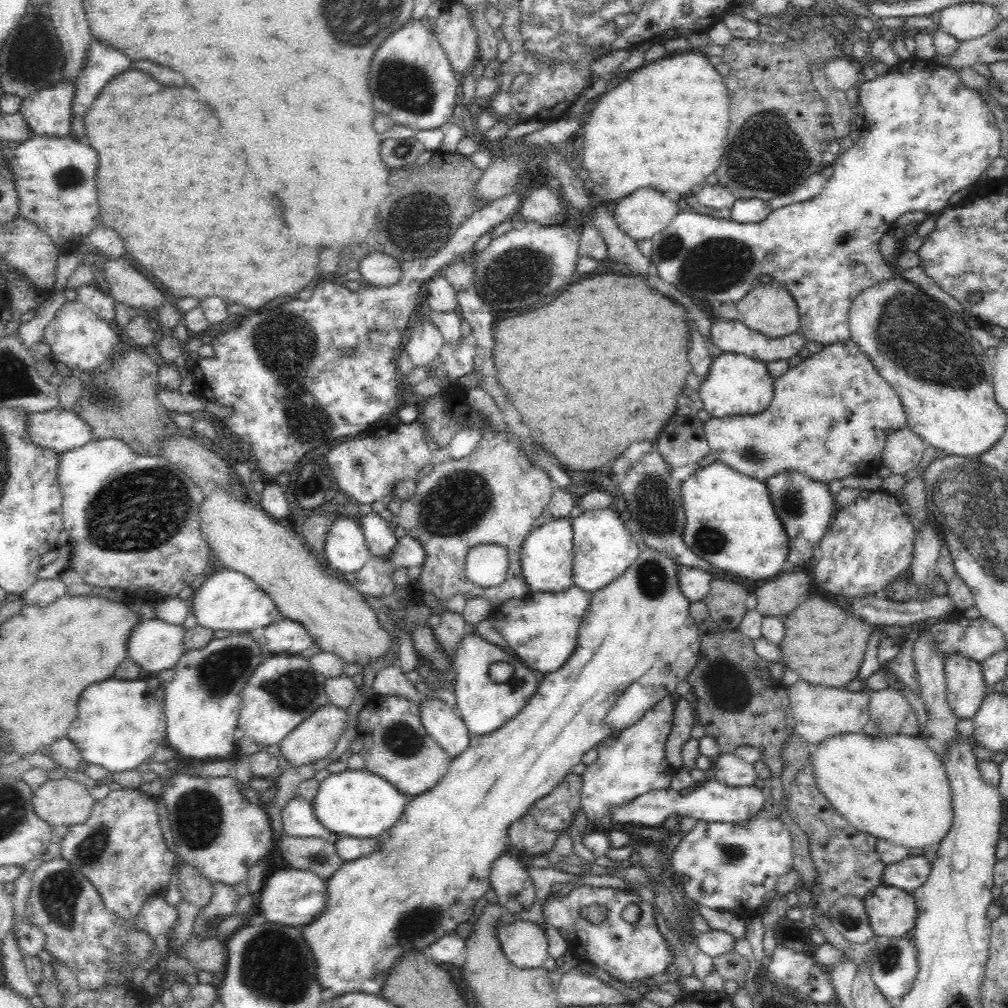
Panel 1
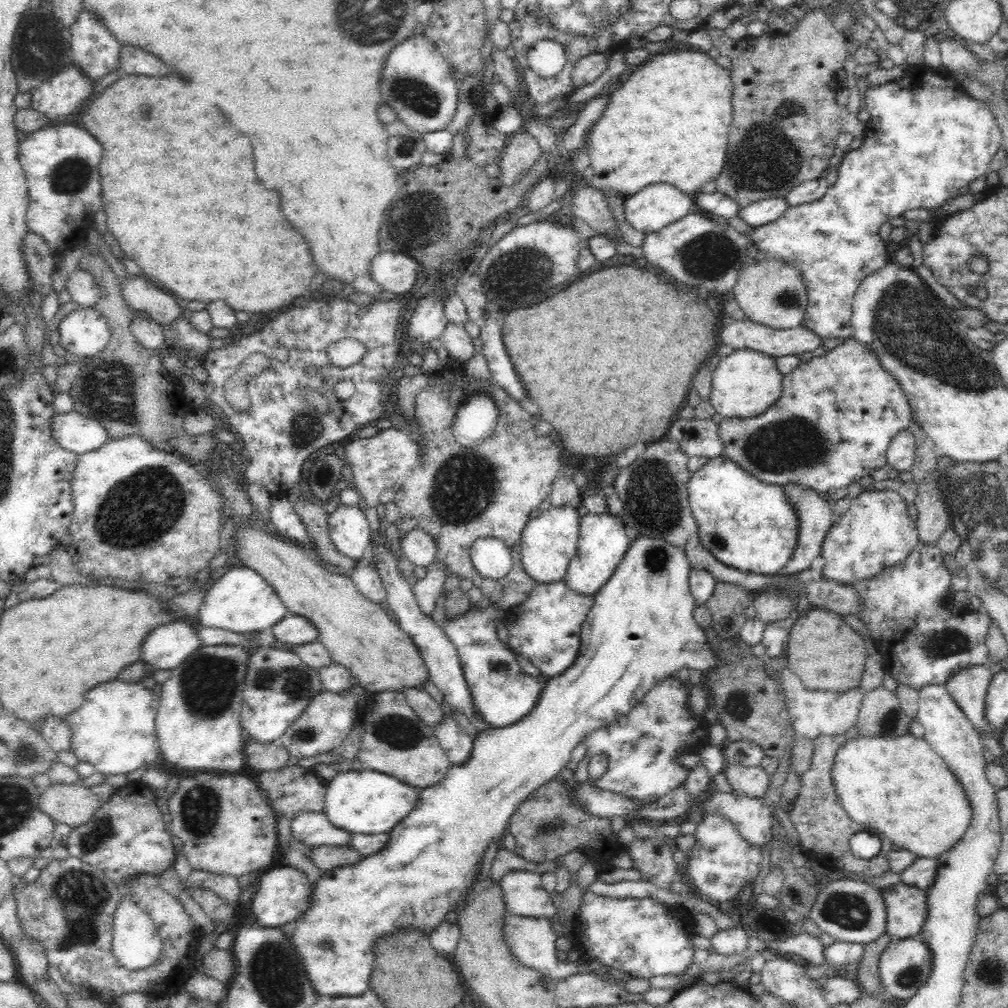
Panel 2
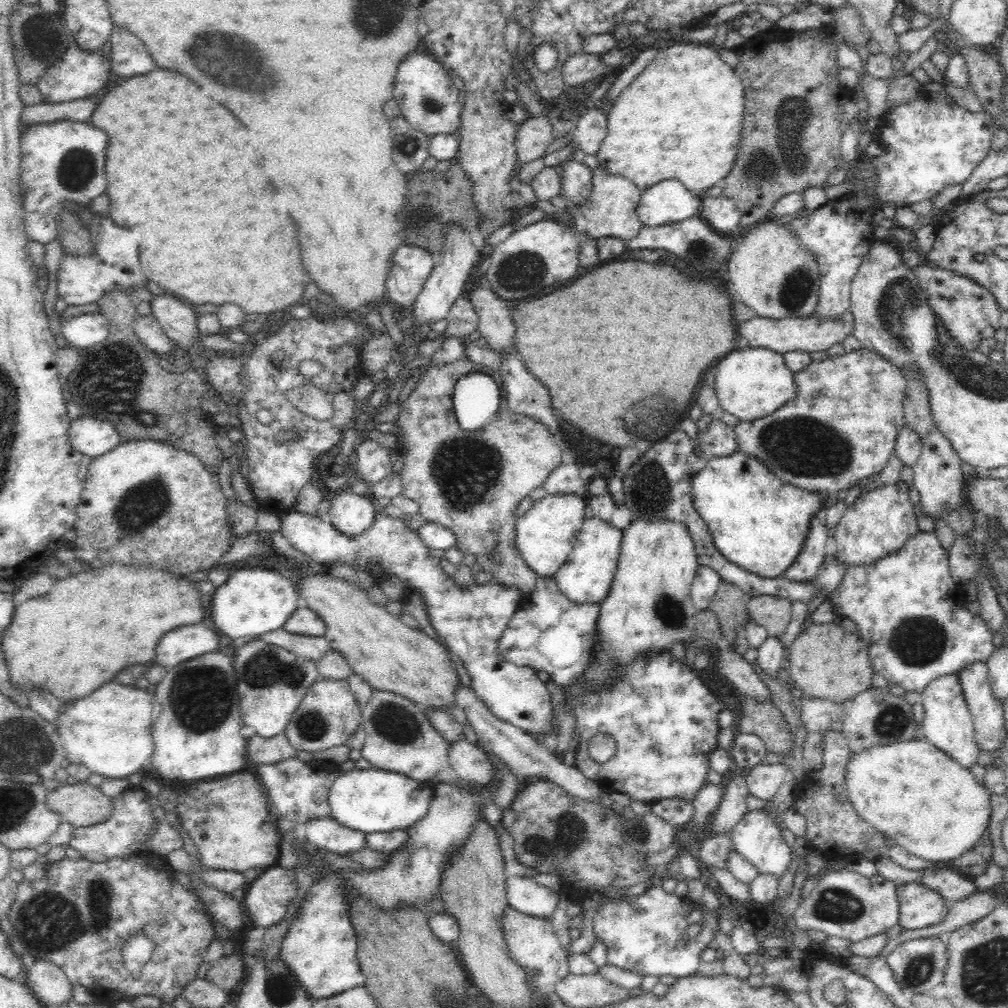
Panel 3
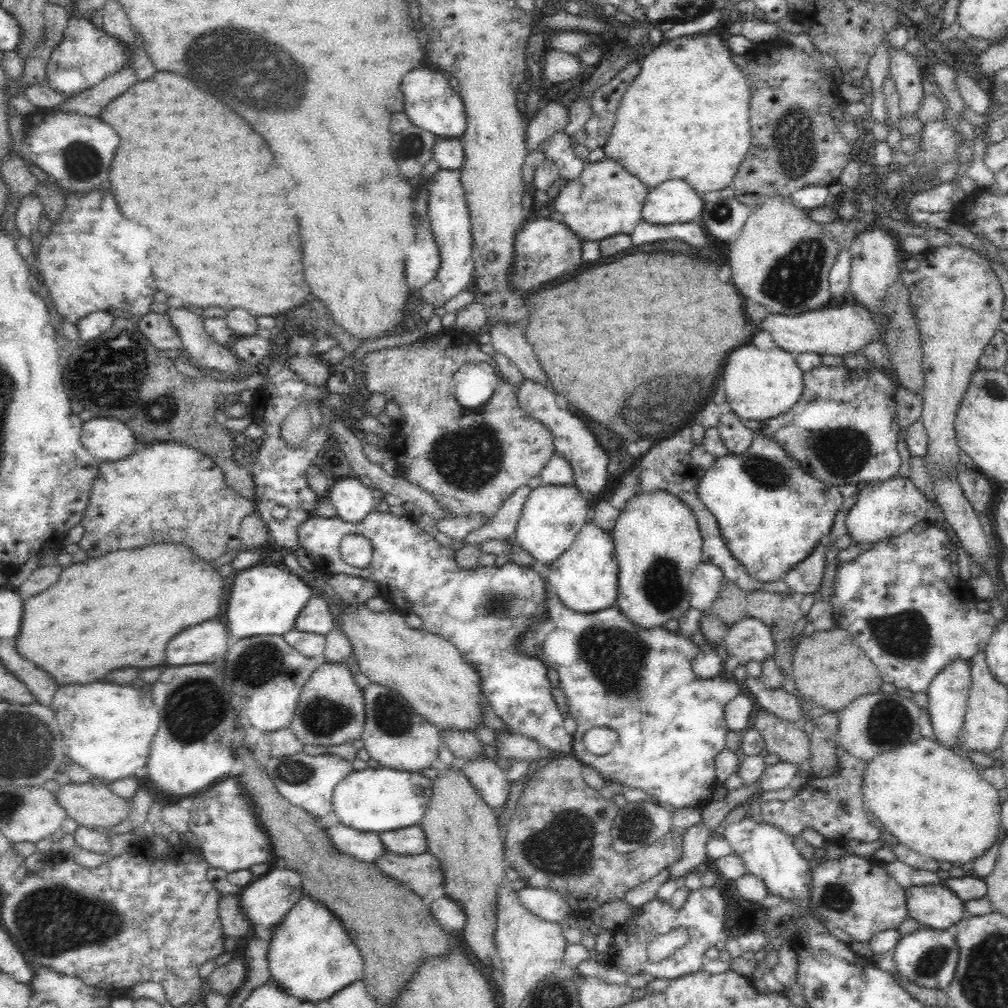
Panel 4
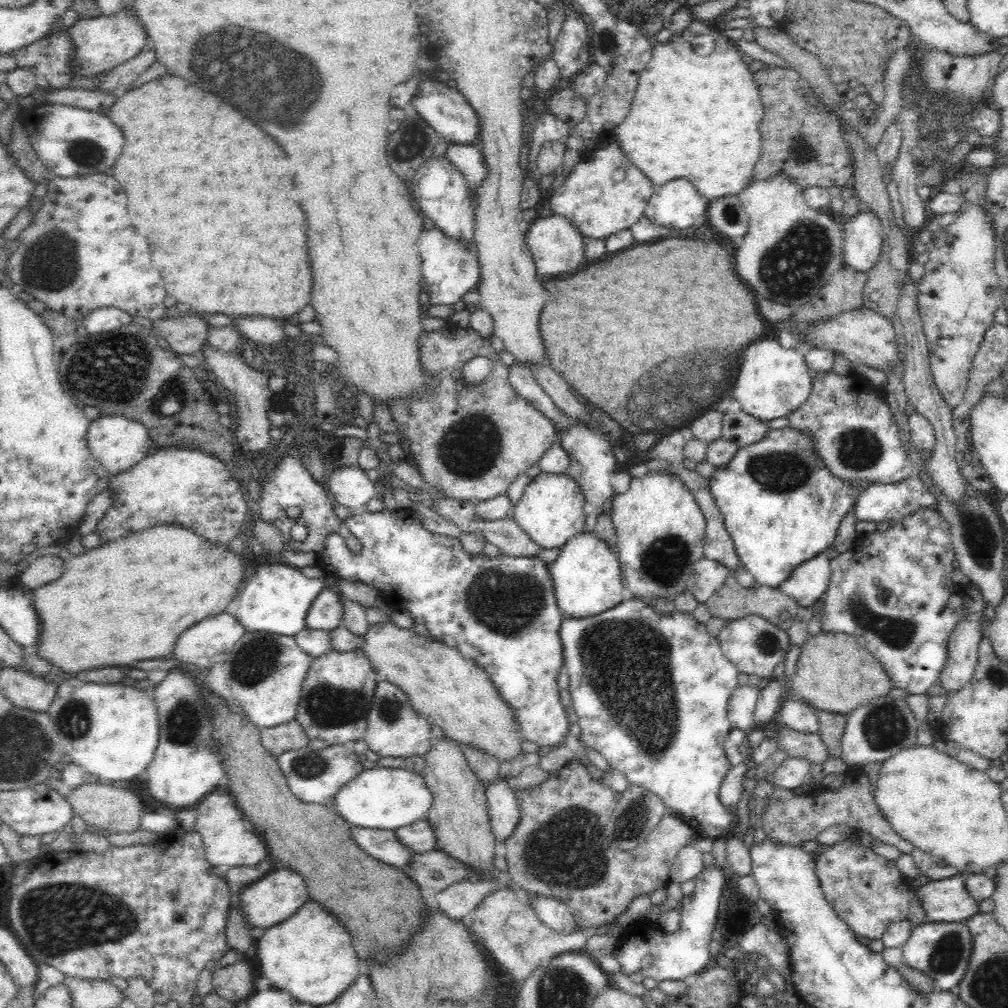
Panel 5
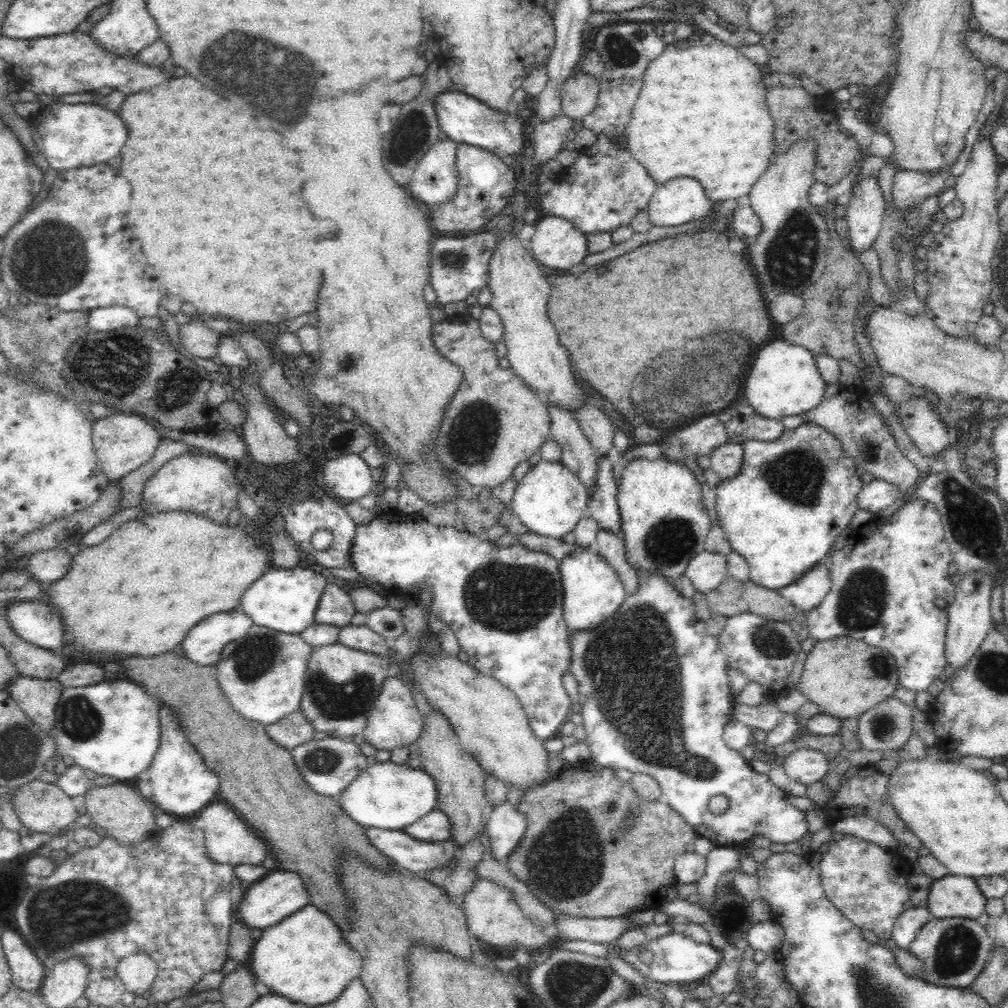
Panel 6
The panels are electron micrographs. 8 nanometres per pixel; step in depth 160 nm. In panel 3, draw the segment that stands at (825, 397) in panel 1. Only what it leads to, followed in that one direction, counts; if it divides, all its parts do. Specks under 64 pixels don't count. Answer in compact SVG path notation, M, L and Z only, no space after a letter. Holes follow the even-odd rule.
M867 348L840 355L828 355L822 361L810 361L806 368L793 373L795 395L784 406L756 420L735 424L737 450L754 457L786 484L809 490L827 492L834 497L839 490L847 491L871 474L878 474L895 450L895 440L904 428L903 402L907 380L896 364Z

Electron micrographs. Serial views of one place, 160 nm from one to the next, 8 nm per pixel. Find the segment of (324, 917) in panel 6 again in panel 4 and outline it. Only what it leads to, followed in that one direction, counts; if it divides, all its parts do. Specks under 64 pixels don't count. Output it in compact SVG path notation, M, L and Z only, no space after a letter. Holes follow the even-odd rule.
M305 894L287 912L287 915L278 925L278 930L272 938L268 949L268 962L273 978L277 984L288 994L317 1003L320 1000L330 998L345 986L363 978L363 958L360 952L354 948L354 954L348 954L348 944L351 945L349 934L344 925L325 904Z

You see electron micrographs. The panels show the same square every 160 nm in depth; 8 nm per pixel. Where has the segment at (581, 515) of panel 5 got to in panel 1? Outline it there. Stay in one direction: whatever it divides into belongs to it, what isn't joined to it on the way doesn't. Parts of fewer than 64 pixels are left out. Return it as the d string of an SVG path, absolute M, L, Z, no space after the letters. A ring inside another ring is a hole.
M568 517L533 528L521 548L521 569L529 592L557 593L574 585L573 558L573 532Z

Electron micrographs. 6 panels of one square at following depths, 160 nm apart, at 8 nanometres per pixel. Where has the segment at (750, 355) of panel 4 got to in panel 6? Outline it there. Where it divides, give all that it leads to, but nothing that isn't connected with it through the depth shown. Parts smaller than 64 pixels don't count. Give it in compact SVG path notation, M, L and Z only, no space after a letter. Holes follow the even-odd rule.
M774 340L770 344L762 344L756 352L740 397L746 398L756 413L780 420L782 416L798 415L816 408L824 398L826 384L818 372L813 352L784 340Z

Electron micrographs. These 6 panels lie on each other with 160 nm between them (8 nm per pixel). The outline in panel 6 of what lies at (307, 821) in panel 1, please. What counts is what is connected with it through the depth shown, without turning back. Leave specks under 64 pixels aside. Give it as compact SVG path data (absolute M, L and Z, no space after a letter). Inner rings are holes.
M364 828L364 833L373 847L390 859L402 871L428 872L450 864L457 849L454 841L420 841L403 830Z

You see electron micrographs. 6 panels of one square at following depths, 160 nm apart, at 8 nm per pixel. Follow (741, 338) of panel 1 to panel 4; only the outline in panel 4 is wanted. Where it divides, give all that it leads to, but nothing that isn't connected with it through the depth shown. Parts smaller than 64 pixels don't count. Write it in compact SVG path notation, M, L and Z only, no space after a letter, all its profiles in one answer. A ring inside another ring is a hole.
M851 301L790 316L768 313L764 320L754 322L754 327L756 332L768 332L778 348L794 356L803 352L813 352L842 357L850 352L860 352L862 346L873 342L878 336L873 317L862 306Z

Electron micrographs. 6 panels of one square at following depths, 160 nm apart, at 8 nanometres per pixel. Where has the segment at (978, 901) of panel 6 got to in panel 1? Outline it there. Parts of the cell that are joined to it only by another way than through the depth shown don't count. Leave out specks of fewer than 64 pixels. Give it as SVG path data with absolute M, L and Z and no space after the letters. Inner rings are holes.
M878 885L862 897L876 938L900 938L915 928L916 903L912 893L890 885Z

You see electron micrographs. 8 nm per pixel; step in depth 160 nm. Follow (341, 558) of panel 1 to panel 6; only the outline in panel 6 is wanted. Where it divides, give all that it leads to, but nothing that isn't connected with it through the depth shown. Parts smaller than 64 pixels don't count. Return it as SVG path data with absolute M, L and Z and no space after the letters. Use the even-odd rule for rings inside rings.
M346 453L333 459L327 459L324 468L324 486L334 492L338 498L357 502L362 496L375 493L378 486L372 481L370 466L359 454Z

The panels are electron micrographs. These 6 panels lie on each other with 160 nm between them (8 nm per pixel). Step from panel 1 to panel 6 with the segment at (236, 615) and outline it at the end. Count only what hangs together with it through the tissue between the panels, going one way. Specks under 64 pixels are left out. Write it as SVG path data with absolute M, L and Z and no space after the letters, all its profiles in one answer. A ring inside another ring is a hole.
M299 565L294 568L278 568L271 566L266 574L261 574L241 596L239 604L254 625L265 626L278 632L302 632L314 623L316 606L329 579Z

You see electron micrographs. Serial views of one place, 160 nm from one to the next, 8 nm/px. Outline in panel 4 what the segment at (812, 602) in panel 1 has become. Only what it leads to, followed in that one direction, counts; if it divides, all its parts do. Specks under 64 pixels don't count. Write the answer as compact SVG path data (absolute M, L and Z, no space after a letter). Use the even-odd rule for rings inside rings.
M836 626L830 630L816 630L797 639L793 650L792 676L796 689L804 699L813 706L838 713L854 699L881 691L883 681L878 668L858 648L856 642L847 630Z

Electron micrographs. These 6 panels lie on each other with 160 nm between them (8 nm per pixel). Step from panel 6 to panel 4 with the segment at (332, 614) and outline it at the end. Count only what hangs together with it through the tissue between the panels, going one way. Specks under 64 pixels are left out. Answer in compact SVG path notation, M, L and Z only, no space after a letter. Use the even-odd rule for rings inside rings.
M315 593L310 597L294 622L296 630L323 635L327 635L333 629L333 625L334 619L322 593Z

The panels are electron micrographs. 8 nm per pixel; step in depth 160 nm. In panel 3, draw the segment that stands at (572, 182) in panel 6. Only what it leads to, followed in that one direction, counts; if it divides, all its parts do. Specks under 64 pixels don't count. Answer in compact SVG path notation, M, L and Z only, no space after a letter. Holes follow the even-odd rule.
M600 167L594 170L593 174L594 190L592 190L590 200L582 206L568 208L574 222L574 231L596 240L603 237L620 238L624 242L634 240L643 228L636 214L636 208L643 192L628 178L613 176Z

